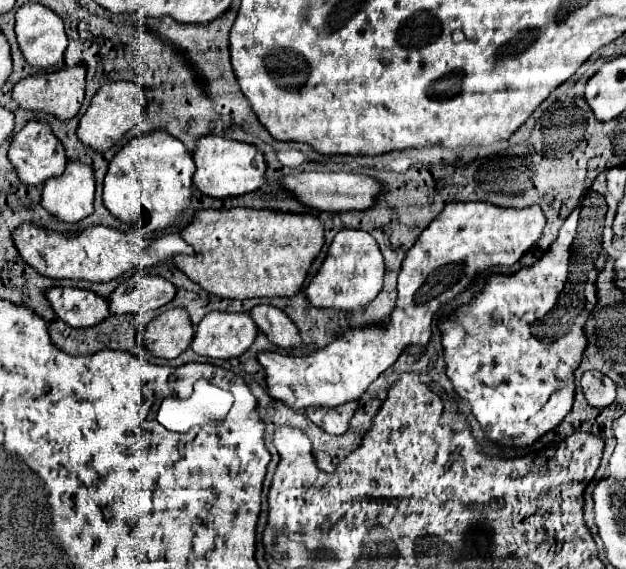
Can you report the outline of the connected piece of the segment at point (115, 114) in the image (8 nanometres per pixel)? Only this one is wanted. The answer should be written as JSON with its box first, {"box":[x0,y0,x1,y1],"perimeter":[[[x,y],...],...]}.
{"box":[77,81,147,153],"perimeter":[[[127,81],[107,83],[95,93],[95,97],[91,99],[89,109],[81,117],[81,123],[79,123],[79,129],[77,129],[77,137],[89,149],[93,149],[97,153],[105,153],[127,131],[131,131],[137,123],[141,123],[145,119],[145,107],[147,107],[145,95],[135,83],[127,83]]]}

